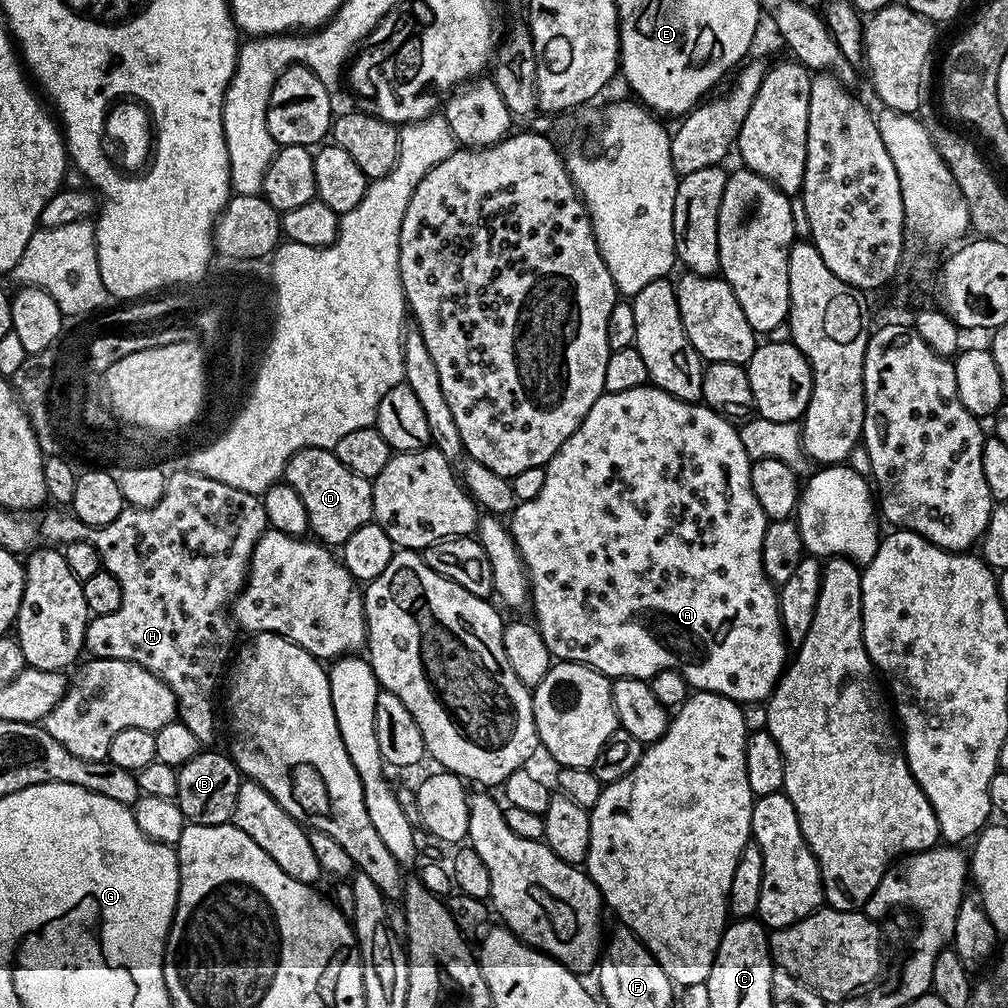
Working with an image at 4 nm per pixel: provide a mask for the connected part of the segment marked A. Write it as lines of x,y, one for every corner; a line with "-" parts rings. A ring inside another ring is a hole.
655,386
605,392
590,406
578,430
548,459
542,490
529,501
519,501
510,514
510,531
528,571
530,609
536,615
534,623
542,634
542,642
546,642
557,661
585,664
609,678
633,676
646,681
662,670
678,670
686,678
689,689
722,694
741,706
764,702
771,696
789,663
790,648
780,625
777,589
768,581
762,566
762,538
769,519
762,506
758,506
758,498
754,498
750,486
752,461
743,449
739,432
737,425
719,416
707,404
679,400

